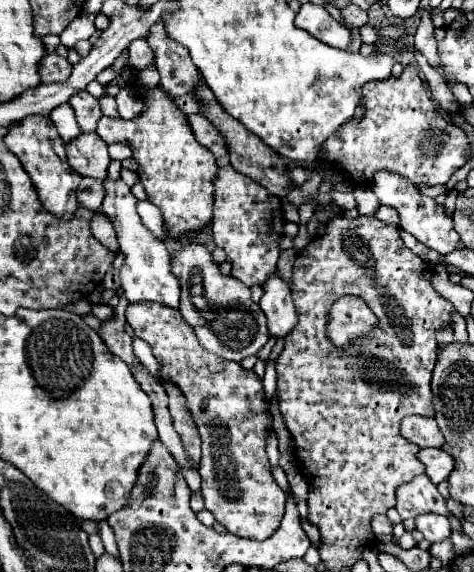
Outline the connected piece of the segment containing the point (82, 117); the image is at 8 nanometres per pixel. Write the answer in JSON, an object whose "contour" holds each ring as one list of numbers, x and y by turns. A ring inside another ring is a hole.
{"contour":[[82,92,82,94,76,94,76,98,72,98,72,102,68,104,78,116,78,126,82,128,82,132,96,132,96,124,102,118,100,102,88,92]]}

